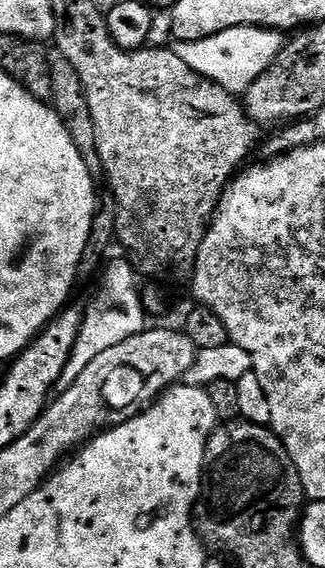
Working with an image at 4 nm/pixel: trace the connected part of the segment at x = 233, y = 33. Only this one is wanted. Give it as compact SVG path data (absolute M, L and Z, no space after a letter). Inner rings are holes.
M237 26L195 42L175 41L172 49L184 64L188 64L188 68L238 96L273 64L283 45L284 38L279 31L267 30L264 26Z

